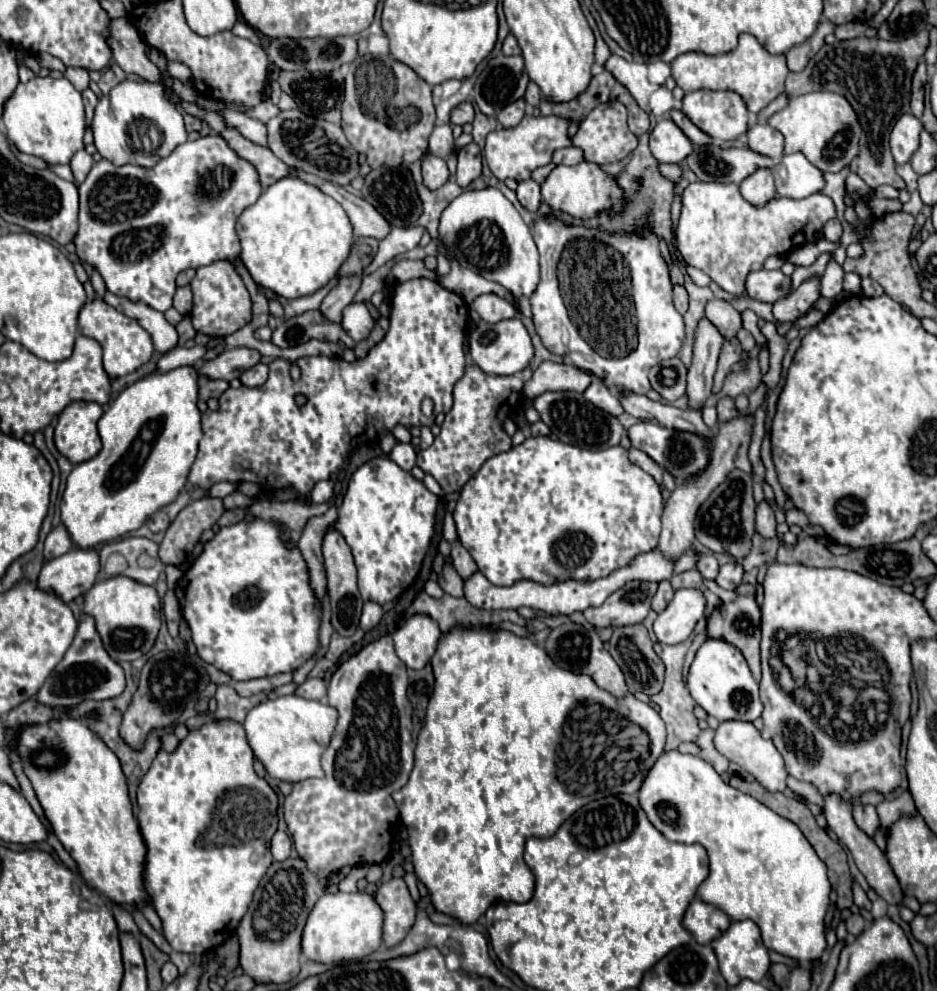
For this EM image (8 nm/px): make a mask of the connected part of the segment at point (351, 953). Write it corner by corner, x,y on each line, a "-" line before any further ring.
338,892
324,894
314,904
304,932
302,932
302,954
304,958
318,964
344,964
370,956
382,944
382,910
374,902
372,894
366,892

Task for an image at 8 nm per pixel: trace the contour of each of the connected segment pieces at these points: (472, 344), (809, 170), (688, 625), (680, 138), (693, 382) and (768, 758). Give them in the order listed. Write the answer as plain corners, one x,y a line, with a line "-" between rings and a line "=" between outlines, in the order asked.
518,318
502,320
502,322
496,322
496,324
478,322
478,326
468,336
468,352
470,352
470,358
486,374
494,374
494,376
512,376
516,372
522,372
534,356
530,336
528,336
524,324
=
788,154
784,156
774,172
776,192
784,198
806,198
816,194
824,186
822,172
812,166
804,154
=
682,588
674,594
672,602
664,612
658,614
654,622
654,634
660,644
680,644
684,642
698,620
704,618
706,600
700,590
=
664,118
650,132
650,150
658,162
682,164
692,152
692,142
672,120
=
700,318
694,332
692,364
688,368
688,398
690,408
702,408
704,400
712,394
712,382
716,372
716,362
720,356
724,336
708,320
=
720,722
720,726
716,728
716,734
714,734
714,746
728,760
740,764
746,772
750,772
770,792
782,792
786,788
788,772
784,770
782,756
770,740
764,740
760,736
760,732
754,728
754,724
750,724
750,722

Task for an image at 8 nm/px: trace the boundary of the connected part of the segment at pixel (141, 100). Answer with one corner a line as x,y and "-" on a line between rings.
161,74
162,82
134,82
134,80
122,80
118,86
110,90
110,94
102,96
98,100
94,120
92,120
92,132
94,132
94,146
102,154
102,158
122,166
122,164
156,164
162,156
168,156
178,144
188,140
188,130
184,124
184,116
178,110
174,102
166,98
166,76

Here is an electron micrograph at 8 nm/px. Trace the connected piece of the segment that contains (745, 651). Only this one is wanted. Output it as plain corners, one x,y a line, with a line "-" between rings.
738,594
732,602
722,602
706,618
704,634
706,634
706,638
726,640
726,642
734,644
742,652
742,656
746,658
754,680
760,682
760,606
756,602
756,596

